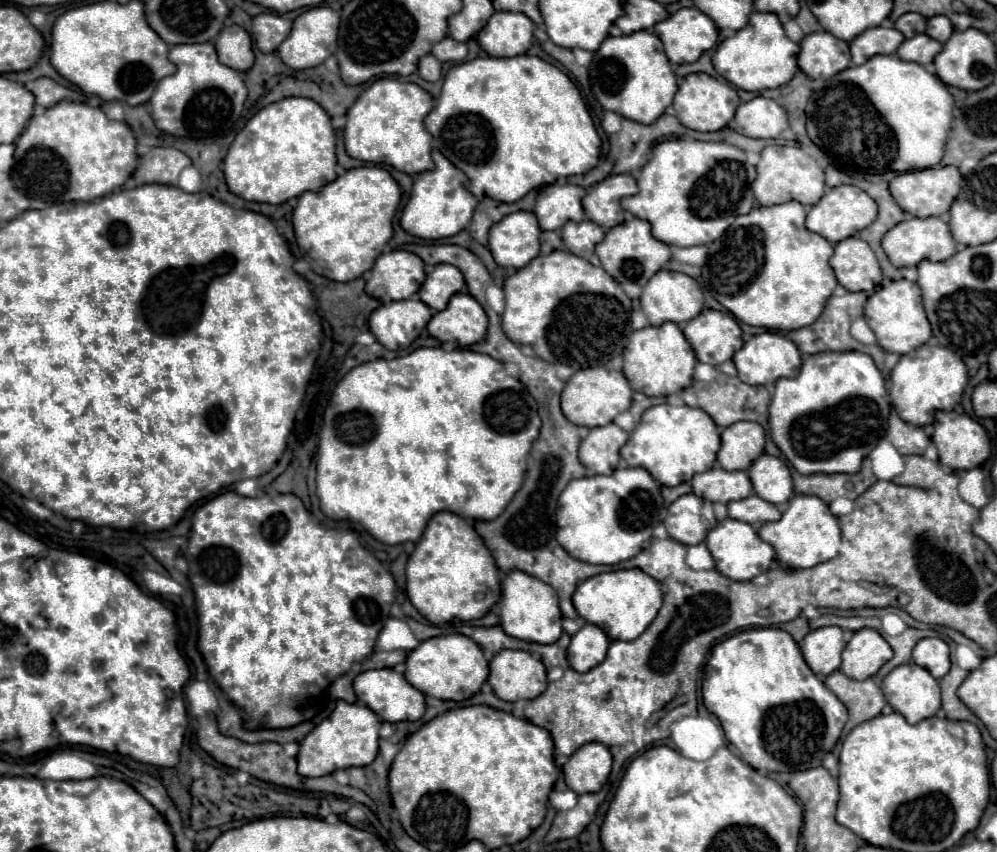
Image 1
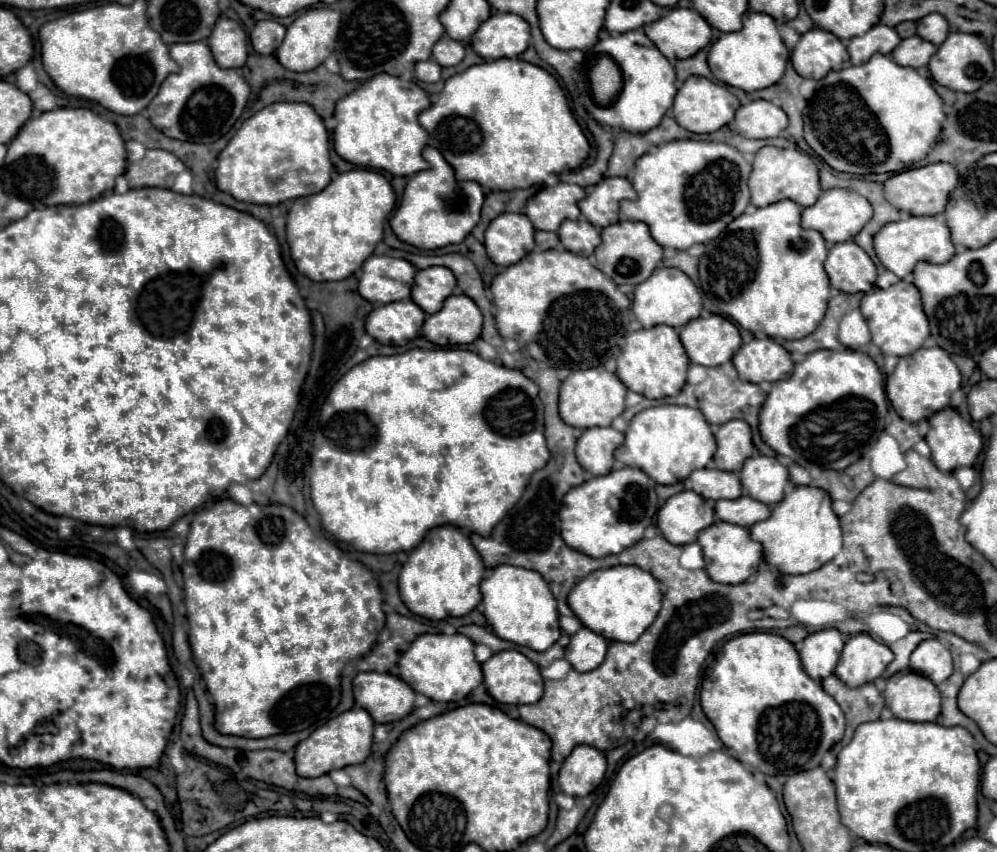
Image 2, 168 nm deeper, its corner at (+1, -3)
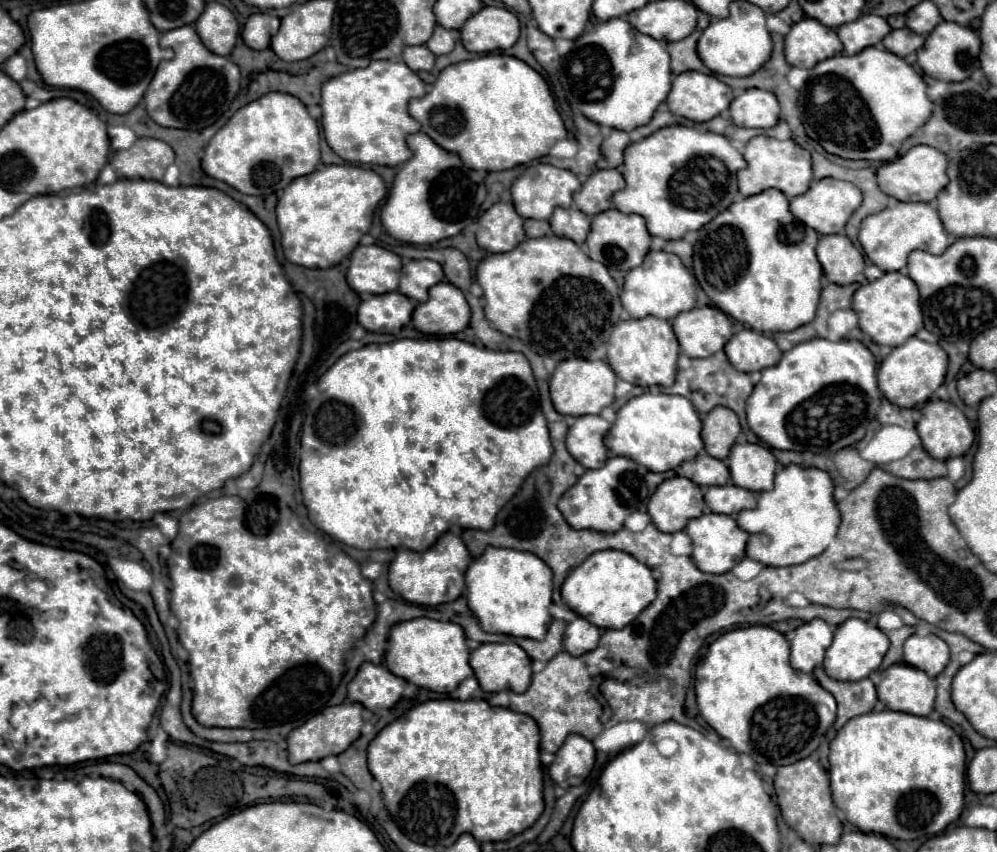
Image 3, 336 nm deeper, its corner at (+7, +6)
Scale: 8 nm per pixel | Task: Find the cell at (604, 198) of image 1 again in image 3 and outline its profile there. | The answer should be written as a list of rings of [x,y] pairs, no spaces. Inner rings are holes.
[[[601,169],[589,175],[583,187],[573,195],[575,205],[589,217],[603,213],[611,207],[615,191],[625,187],[625,179],[617,169]]]

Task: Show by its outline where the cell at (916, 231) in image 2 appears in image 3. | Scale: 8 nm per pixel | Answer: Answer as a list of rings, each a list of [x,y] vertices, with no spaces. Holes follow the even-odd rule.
[[[895,203],[895,207],[887,207],[881,213],[865,217],[859,229],[859,243],[867,257],[883,271],[901,271],[907,265],[907,255],[915,249],[941,255],[949,237],[943,229],[943,223],[937,211],[929,203]]]

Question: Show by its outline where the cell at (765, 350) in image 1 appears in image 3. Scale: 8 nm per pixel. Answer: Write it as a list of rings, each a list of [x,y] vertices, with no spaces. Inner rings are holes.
[[[743,329],[733,335],[725,345],[725,353],[731,365],[743,373],[773,367],[781,359],[777,343],[771,337],[753,329]]]

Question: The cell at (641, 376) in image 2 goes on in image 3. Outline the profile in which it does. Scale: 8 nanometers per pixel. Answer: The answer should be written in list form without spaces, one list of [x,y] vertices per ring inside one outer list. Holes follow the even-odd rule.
[[[659,317],[621,321],[613,327],[607,341],[607,361],[615,371],[615,375],[627,383],[641,387],[651,385],[671,387],[677,375],[677,357],[679,357],[679,341],[671,329],[671,323]]]

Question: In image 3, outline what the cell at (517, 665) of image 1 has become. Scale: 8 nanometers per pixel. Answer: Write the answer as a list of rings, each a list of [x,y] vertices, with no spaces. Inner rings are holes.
[[[483,643],[479,649],[471,651],[471,667],[483,691],[497,693],[509,689],[513,693],[523,693],[531,685],[531,659],[529,655],[515,643]]]

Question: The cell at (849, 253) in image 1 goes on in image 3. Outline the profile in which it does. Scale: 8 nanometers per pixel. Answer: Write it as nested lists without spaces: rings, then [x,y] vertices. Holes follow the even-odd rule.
[[[823,235],[817,245],[817,257],[831,283],[865,283],[865,257],[847,235]]]

